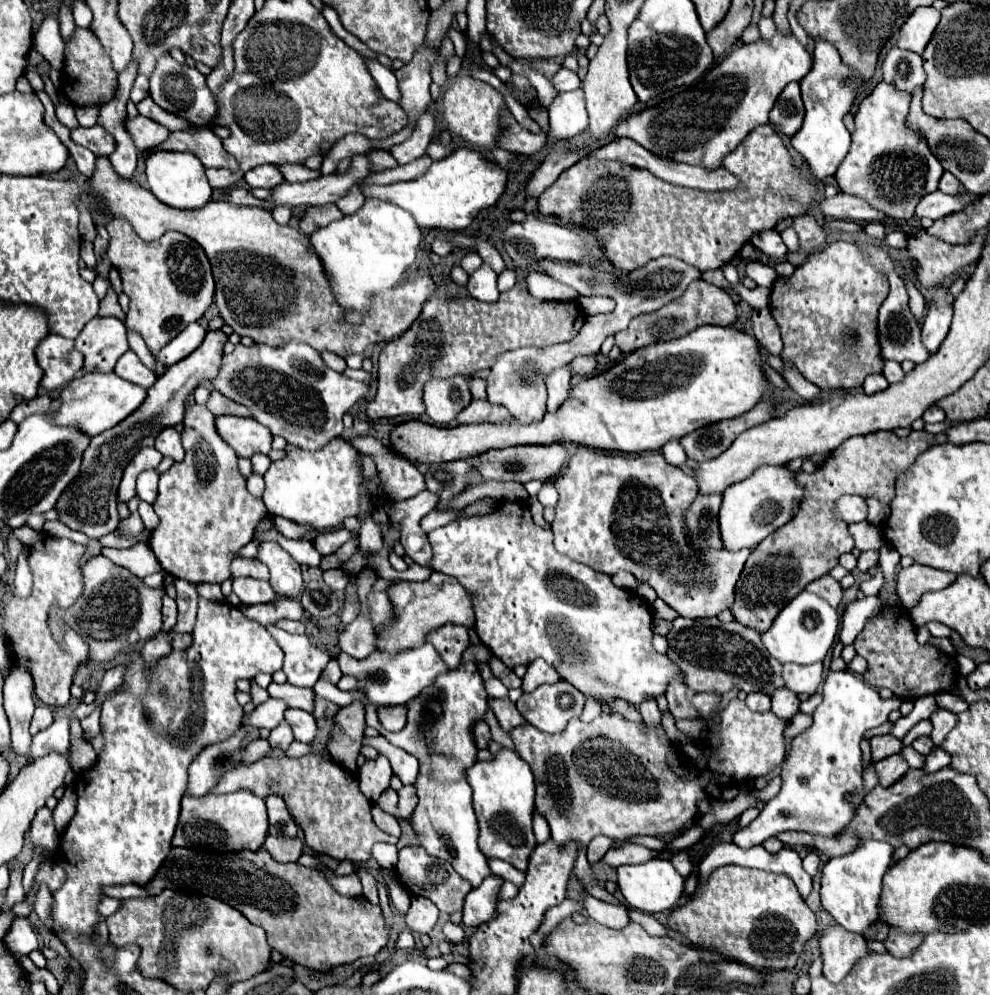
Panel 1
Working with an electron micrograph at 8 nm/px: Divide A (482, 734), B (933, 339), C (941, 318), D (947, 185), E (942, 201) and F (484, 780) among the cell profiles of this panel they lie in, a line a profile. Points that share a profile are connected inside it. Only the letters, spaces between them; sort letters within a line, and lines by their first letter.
A
B C
D
E
F

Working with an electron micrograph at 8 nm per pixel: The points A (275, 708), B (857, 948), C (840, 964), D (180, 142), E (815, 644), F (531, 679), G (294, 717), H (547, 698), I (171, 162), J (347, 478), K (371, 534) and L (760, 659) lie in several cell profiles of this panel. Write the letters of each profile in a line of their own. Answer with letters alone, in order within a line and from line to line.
A
B C
D
E
F
G
H
I
J
K
L

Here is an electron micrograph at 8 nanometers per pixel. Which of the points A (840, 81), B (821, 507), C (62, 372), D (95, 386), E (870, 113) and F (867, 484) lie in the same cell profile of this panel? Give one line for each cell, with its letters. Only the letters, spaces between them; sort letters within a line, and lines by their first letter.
A
B F
C
D
E

